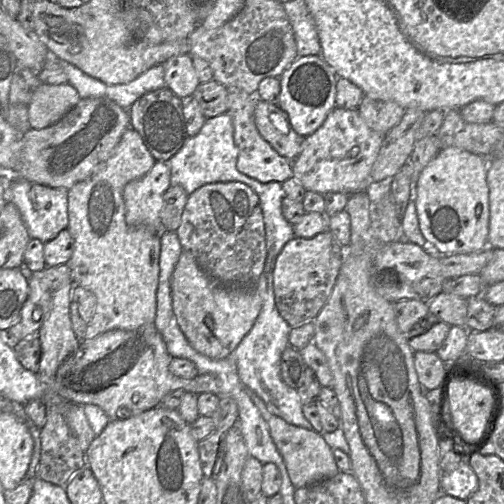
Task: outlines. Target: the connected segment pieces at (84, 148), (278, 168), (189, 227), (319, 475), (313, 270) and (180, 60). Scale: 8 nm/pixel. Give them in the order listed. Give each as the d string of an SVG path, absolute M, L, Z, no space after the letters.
M107 98L80 99L78 104L56 123L39 130L31 128L20 136L17 162L11 174L15 179L68 190L74 184L87 179L110 157L128 127L130 127L128 109L123 109Z
M228 89L228 112L232 118L234 129L234 143L238 148L237 170L259 182L280 182L293 177L292 161L281 156L277 151L260 135L255 125L254 111L258 96L248 94L239 89Z
M209 183L195 190L188 196L176 233L183 250L191 253L199 267L220 285L252 287L263 272L267 257L263 213L258 195L243 183Z
M247 389L247 394L266 421L271 438L283 458L295 489L332 478L340 472L335 462L333 451L323 439L322 434L287 423L282 418L269 412L265 403L253 391Z
M326 230L312 238L294 237L277 256L273 270L275 304L290 327L313 320L326 304L344 259L344 250Z
M189 54L174 56L163 65L166 87L178 98L190 99L200 84L191 56Z

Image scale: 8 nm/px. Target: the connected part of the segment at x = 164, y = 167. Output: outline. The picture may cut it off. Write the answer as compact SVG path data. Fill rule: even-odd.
M158 162L143 177L123 189L125 220L129 226L147 226L163 233L160 213L164 193L171 187L171 173L166 162Z

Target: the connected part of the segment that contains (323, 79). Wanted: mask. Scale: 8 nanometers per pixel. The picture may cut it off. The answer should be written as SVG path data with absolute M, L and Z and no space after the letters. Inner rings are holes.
M321 55L297 57L281 74L280 94L277 105L288 116L293 129L301 136L314 133L335 107L338 76Z

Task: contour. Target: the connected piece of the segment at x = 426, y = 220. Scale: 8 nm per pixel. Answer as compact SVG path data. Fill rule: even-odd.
M457 148L441 149L419 175L414 190L420 230L441 255L470 254L487 247L488 159Z

